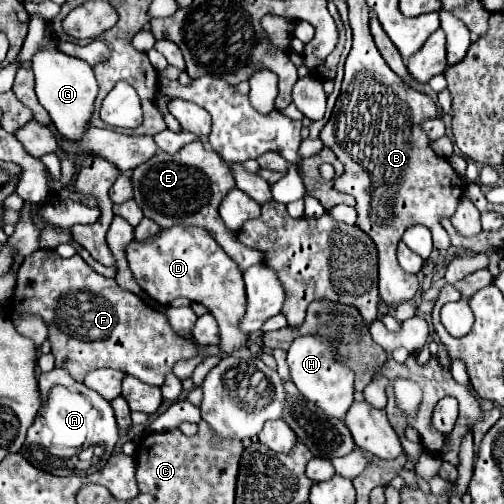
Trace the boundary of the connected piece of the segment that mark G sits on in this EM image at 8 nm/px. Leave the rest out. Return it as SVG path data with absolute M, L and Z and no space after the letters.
M42 46L32 56L32 72L36 76L36 96L38 96L40 104L52 116L56 130L66 140L78 140L80 134L88 126L88 120L90 120L92 108L94 108L94 100L98 94L98 84L92 74L92 66L84 60L62 54L58 48Z

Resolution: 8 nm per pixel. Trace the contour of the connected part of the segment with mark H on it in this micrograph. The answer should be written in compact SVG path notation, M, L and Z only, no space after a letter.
M300 336L292 342L288 350L290 380L296 388L318 408L322 408L332 418L344 418L350 404L354 402L354 372L340 362L334 362L332 346L320 336Z

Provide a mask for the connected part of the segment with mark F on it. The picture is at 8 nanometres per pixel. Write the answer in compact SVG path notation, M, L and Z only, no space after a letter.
M36 250L26 256L18 268L18 282L8 312L26 312L44 320L56 368L68 370L76 382L82 382L88 370L114 368L150 386L162 386L178 360L190 360L202 354L198 342L172 332L162 312L120 288L116 280L94 272L78 254L62 258L54 250Z

